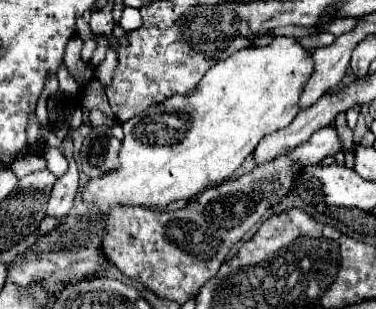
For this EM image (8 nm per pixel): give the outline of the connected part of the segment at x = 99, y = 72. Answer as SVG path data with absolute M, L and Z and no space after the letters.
M108 50L104 62L94 68L94 78L100 80L102 86L108 86L112 82L112 76L114 76L116 66L118 66L118 54L114 50Z

